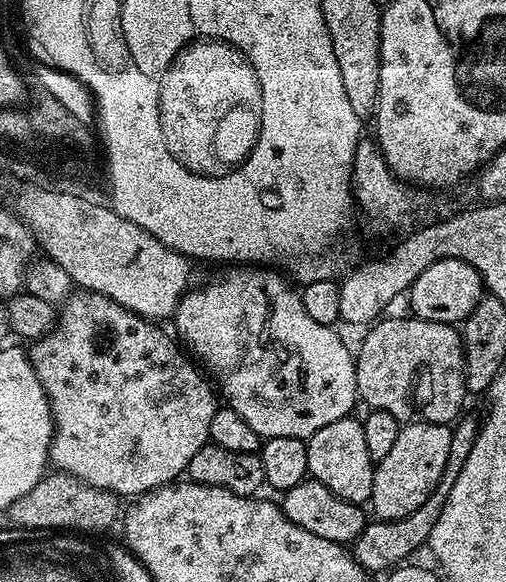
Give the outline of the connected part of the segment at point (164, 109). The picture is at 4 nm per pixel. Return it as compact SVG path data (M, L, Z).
M198 38L190 40L184 48L177 49L176 58L160 77L161 97L155 107L156 115L161 118L165 141L171 146L176 145L177 124L191 123L193 115L208 117L209 108L214 108L212 111L217 114L240 113L241 93L238 88L241 81L247 78L251 78L251 66L247 58L223 40Z

